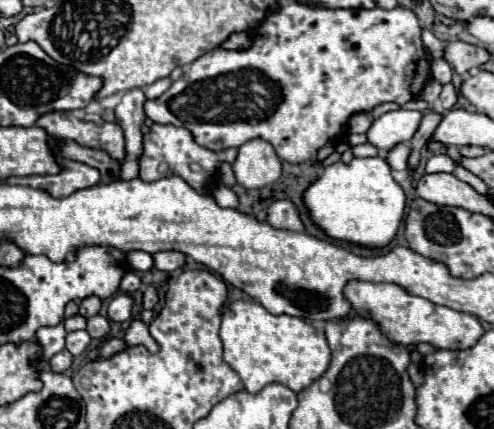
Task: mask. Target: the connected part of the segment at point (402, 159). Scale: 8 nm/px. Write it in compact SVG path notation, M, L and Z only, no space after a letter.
M399 143L399 145L395 145L389 153L387 153L387 157L385 157L385 161L389 163L389 167L393 169L393 171L403 171L403 169L407 169L407 155L409 155L409 145L407 143Z

